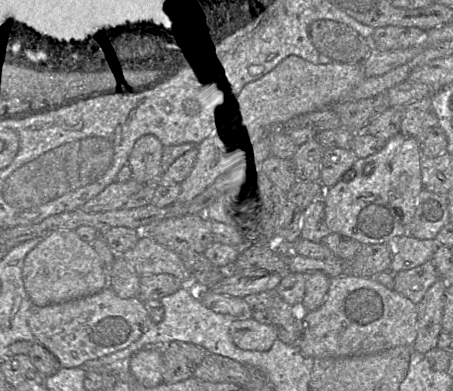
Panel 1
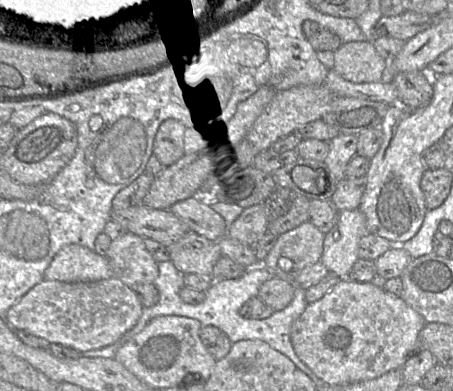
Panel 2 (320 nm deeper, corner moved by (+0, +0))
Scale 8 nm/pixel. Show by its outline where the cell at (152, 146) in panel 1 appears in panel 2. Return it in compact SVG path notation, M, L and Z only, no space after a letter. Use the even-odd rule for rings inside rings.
M167 119L158 128L154 139L153 155L164 167L182 158L185 147L186 127L174 119Z

